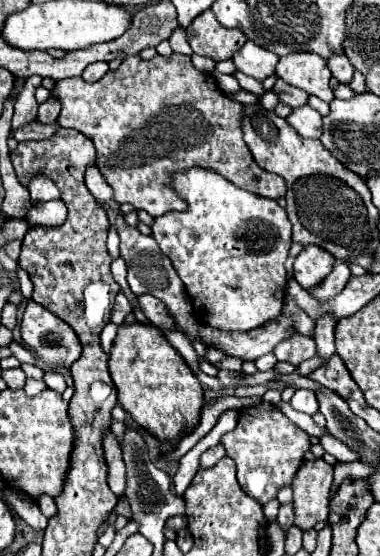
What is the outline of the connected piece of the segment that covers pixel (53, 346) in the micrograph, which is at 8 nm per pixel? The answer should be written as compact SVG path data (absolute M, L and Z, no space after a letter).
M32 299L26 303L26 311L20 323L20 335L22 335L24 345L28 345L42 363L52 365L56 369L70 367L82 353L82 345L76 333L72 331L72 327L66 321L62 321L60 317L56 317L54 313L50 313L48 309L44 309L42 305L34 303Z

